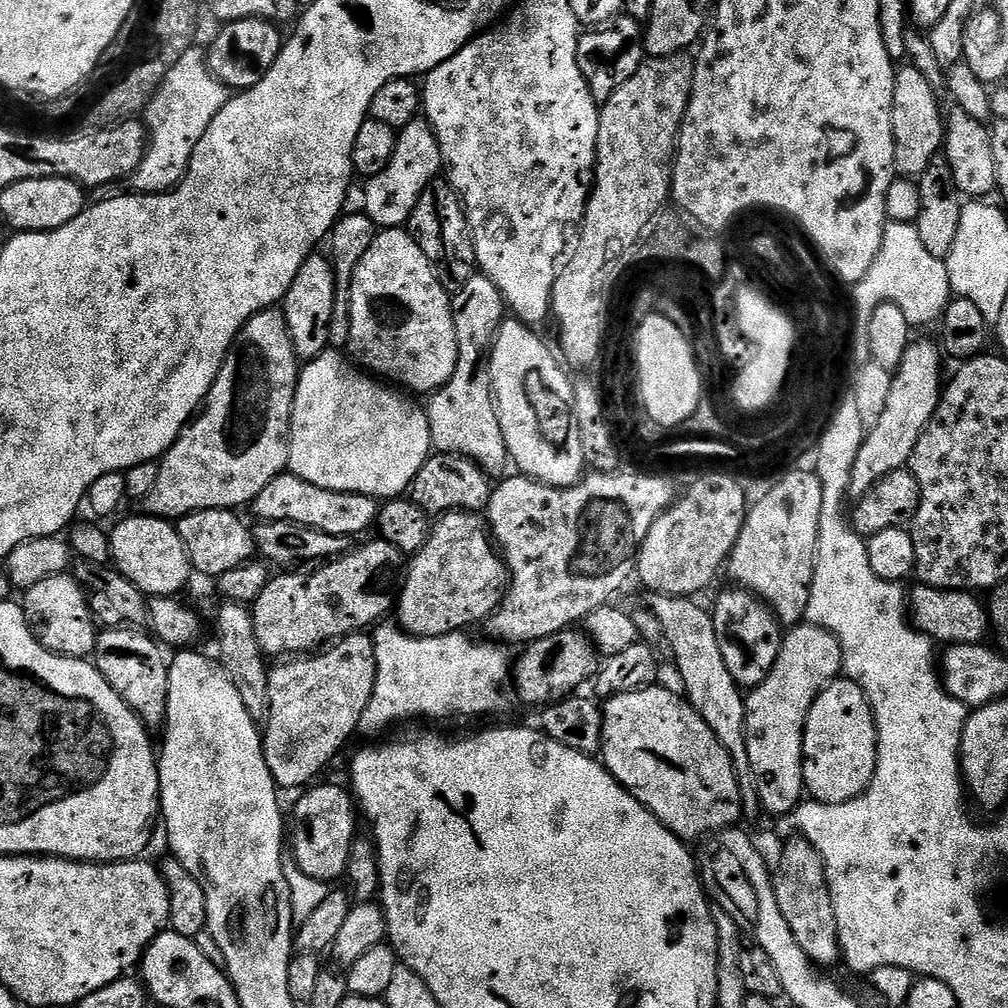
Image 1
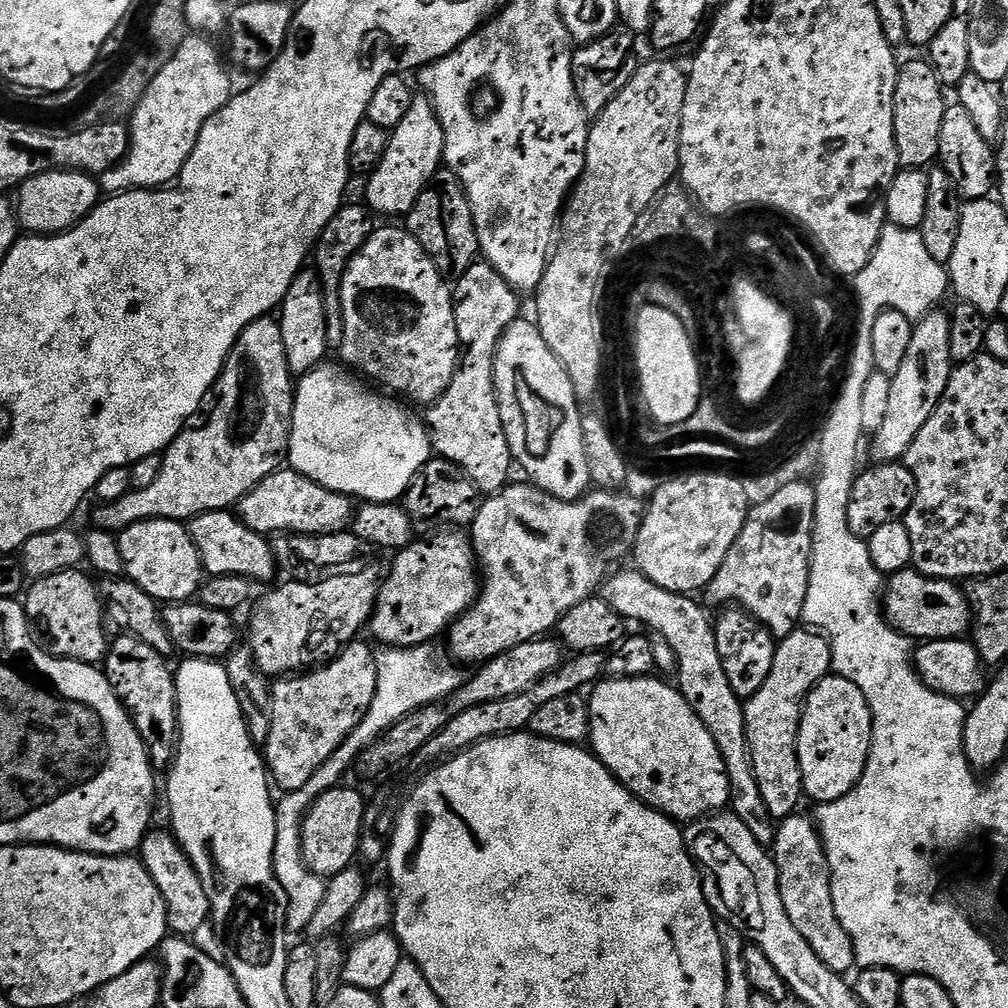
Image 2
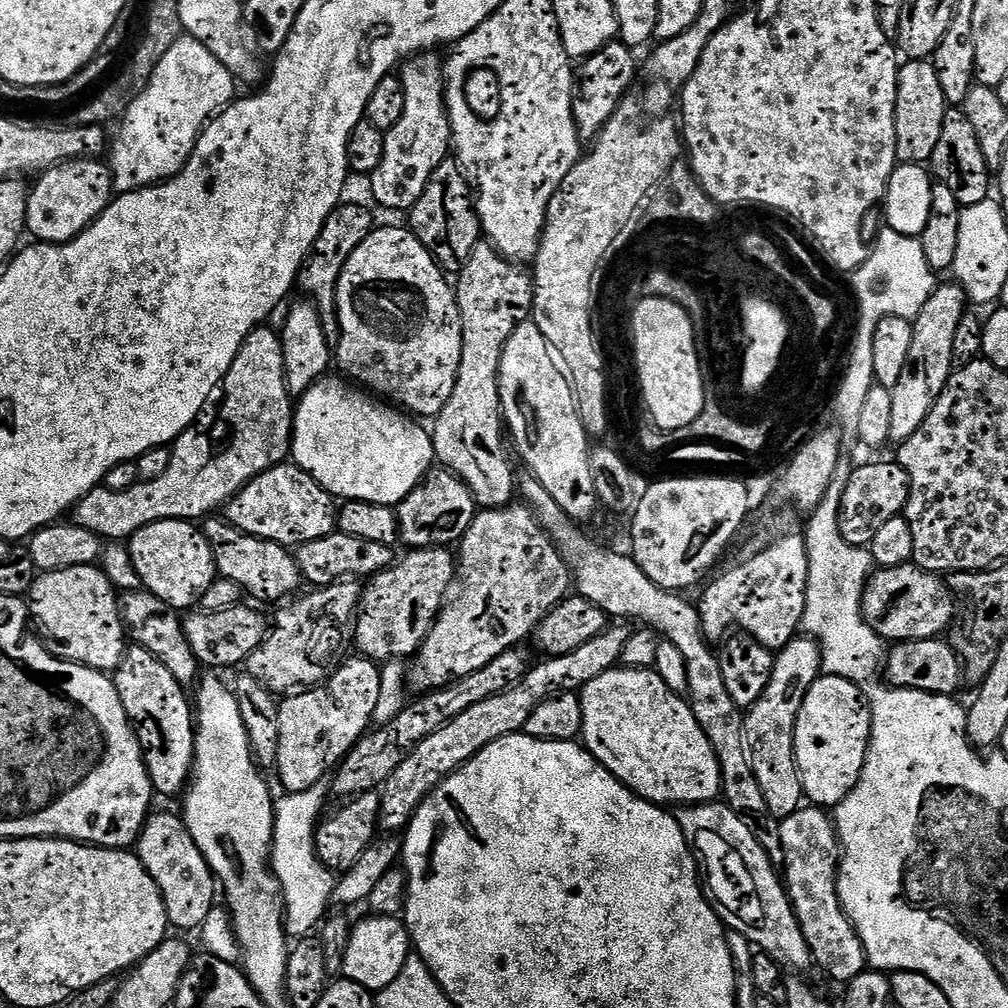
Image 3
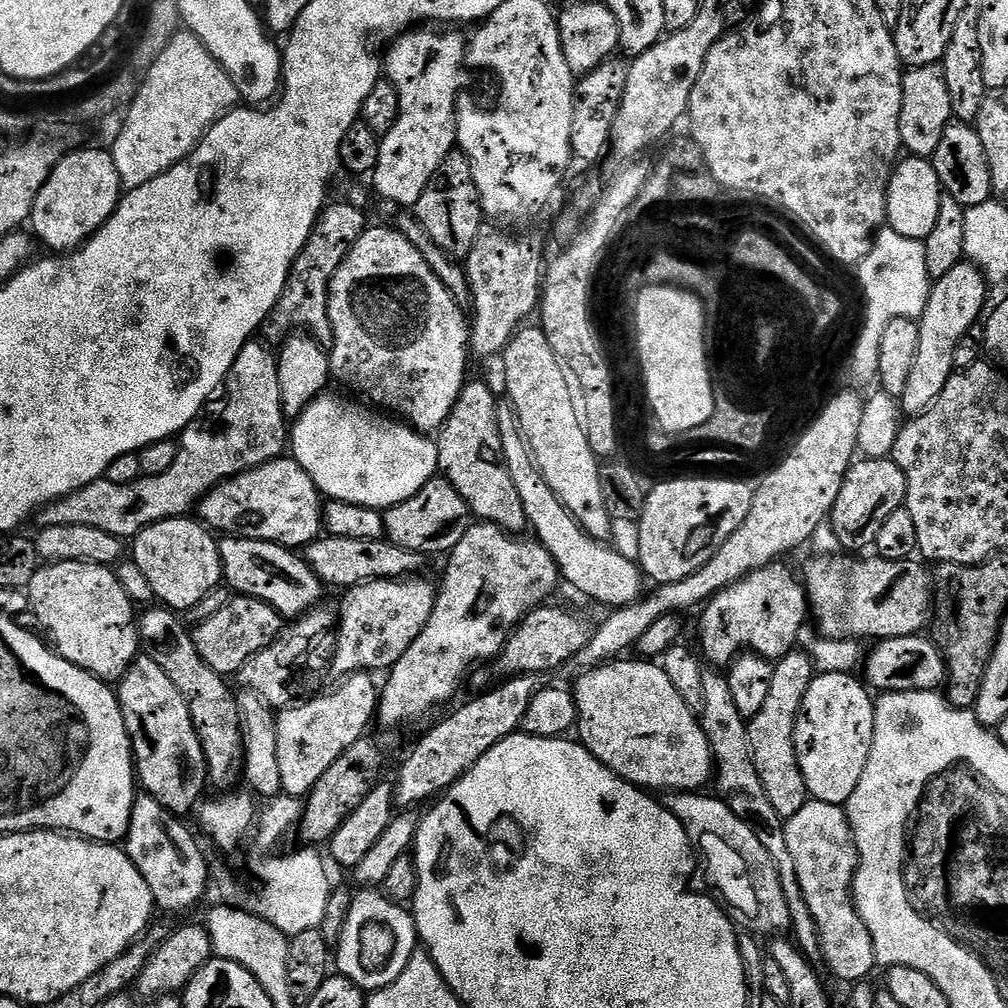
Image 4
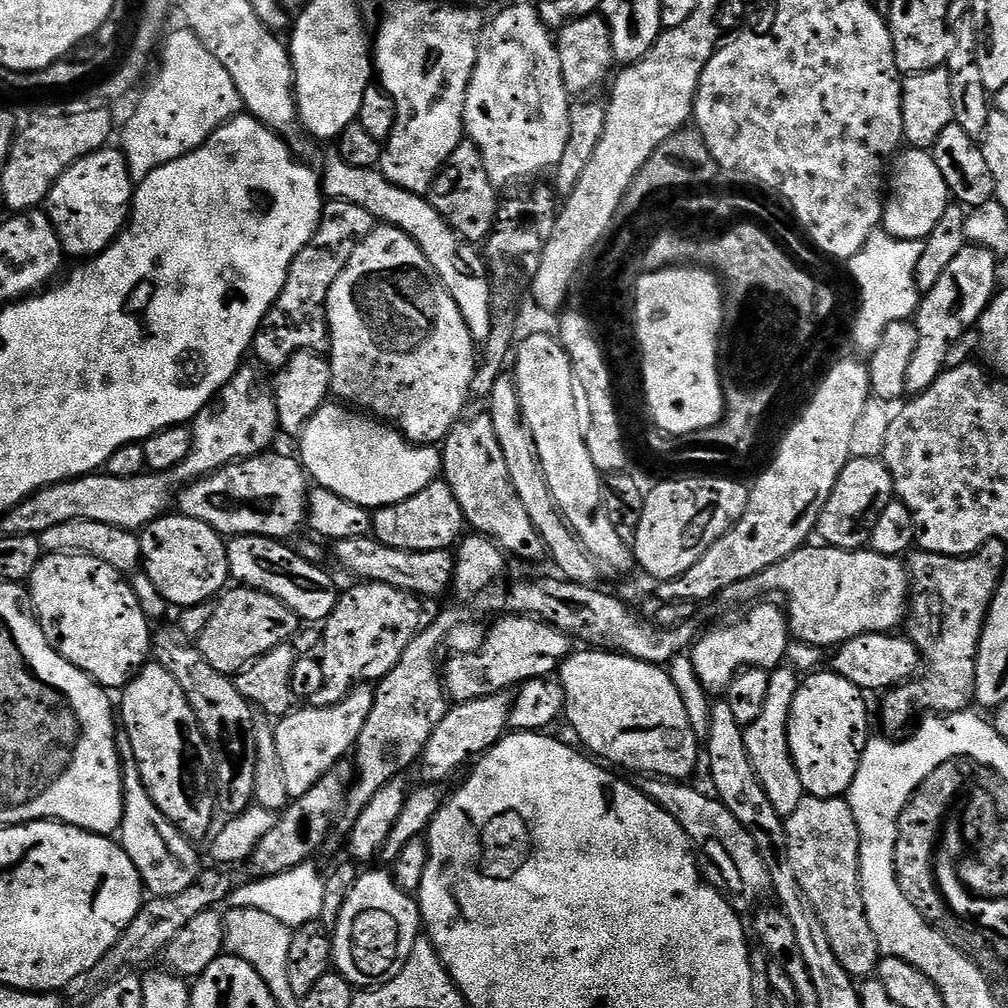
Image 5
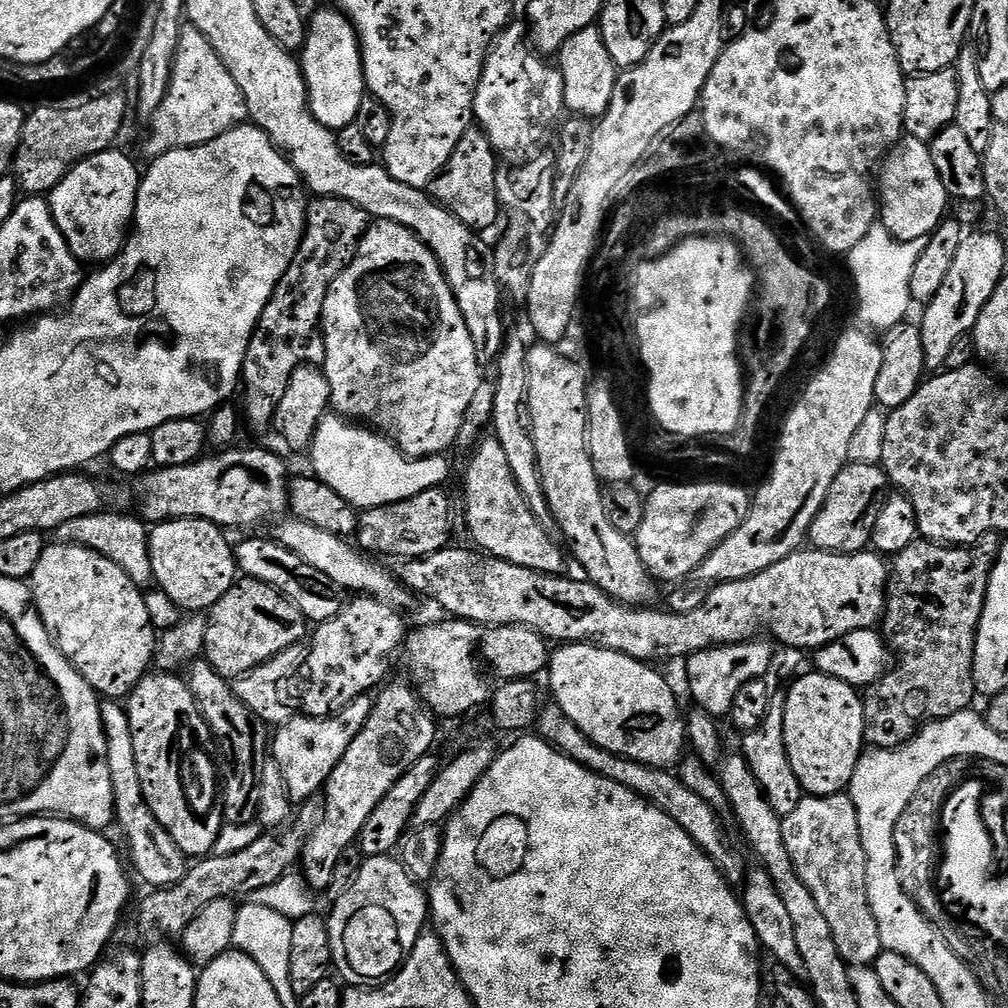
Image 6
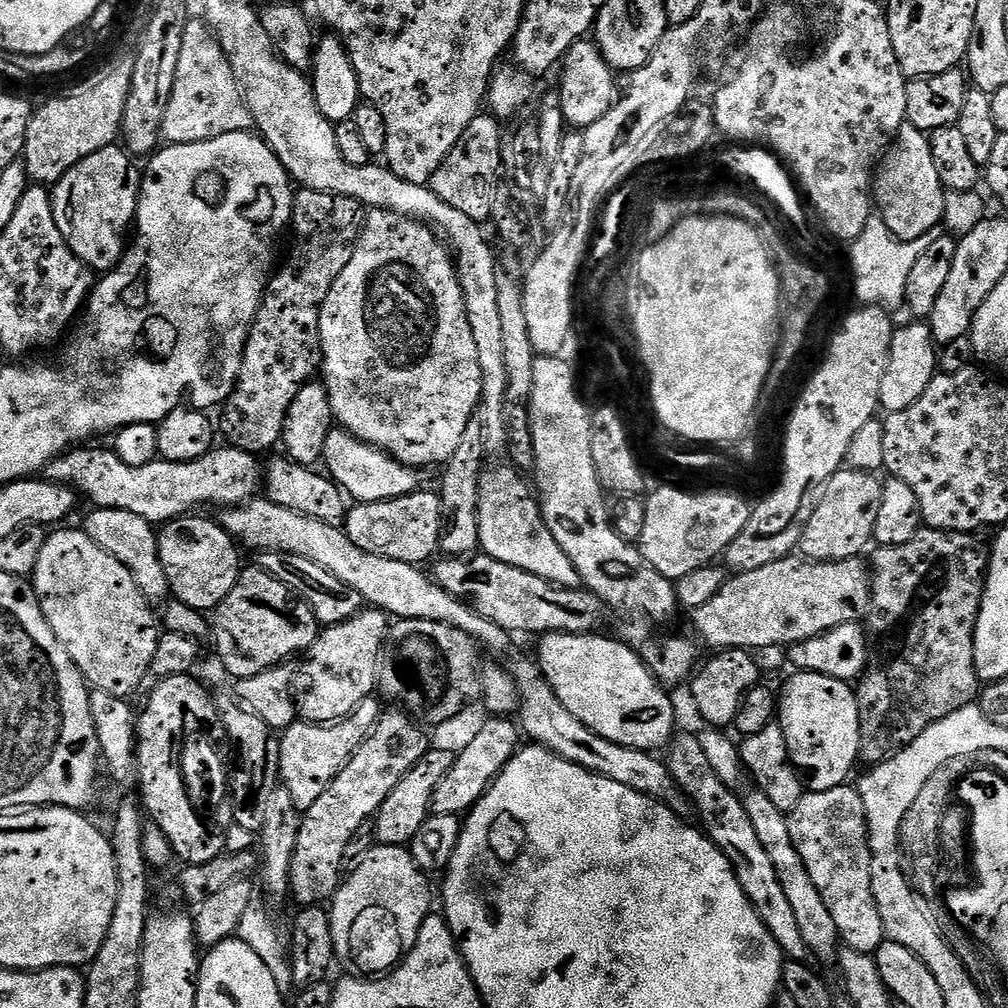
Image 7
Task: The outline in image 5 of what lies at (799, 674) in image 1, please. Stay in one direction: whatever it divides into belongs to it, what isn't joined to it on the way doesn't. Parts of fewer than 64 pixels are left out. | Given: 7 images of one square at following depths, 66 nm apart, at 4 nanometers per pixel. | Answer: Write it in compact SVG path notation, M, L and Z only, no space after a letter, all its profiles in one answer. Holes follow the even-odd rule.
M791 666L771 669L766 707L763 708L762 715L744 729L746 754L750 754L750 766L754 766L754 774L758 774L758 782L762 782L762 790L766 790L766 798L770 798L774 810L778 810L782 818L794 814L794 810L798 810L798 802L802 802L806 795L802 778L798 778L798 766L794 766L794 758L790 754L788 737L790 706L794 702L794 694L801 683L801 677Z

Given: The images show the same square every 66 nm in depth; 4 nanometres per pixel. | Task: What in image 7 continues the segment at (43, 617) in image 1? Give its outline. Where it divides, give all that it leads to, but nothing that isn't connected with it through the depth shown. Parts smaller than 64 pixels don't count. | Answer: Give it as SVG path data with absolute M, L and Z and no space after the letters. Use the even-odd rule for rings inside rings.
M68 526L49 531L46 546L42 546L42 554L38 554L38 566L30 577L40 600L40 609L50 630L54 630L58 642L92 688L106 690L106 694L131 697L131 692L140 688L142 678L146 678L150 662L154 662L154 650L158 650L162 628L157 613L156 616L152 613L155 611L142 590L138 590L134 578L130 578L130 570L122 566L118 558L102 550L102 546L79 527L64 527Z

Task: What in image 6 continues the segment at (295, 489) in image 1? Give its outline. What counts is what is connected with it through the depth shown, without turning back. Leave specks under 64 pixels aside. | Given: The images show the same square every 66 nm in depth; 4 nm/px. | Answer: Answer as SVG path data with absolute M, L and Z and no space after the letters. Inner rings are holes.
M240 447L221 451L224 452L221 456L205 455L186 466L156 468L143 473L138 480L138 504L140 500L143 519L152 526L164 520L209 520L231 530L239 524L252 528L283 517L289 511L290 483L283 458L264 448Z

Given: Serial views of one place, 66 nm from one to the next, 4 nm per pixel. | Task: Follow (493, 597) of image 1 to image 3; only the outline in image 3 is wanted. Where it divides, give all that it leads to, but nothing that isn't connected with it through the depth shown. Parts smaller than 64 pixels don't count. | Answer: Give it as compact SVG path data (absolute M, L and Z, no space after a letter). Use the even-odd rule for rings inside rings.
M447 547L418 548L409 551L407 553L409 556L404 556L401 560L399 557L391 568L371 577L363 585L360 593L360 607L354 621L355 651L359 655L377 662L400 662L405 659L403 656L415 657L420 651L422 642L430 634L434 622L440 617L440 610L449 599L454 588L454 581L458 576L457 557L453 553L451 556L448 552L451 551Z

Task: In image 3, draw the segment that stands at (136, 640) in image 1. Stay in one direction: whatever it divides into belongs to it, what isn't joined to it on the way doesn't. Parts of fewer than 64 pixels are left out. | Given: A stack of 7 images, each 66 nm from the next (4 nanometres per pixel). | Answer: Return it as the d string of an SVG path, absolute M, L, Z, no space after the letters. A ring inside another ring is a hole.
M132 646L125 651L122 662L118 665L114 673L114 683L116 689L118 690L118 698L122 702L122 706L126 710L129 720L132 721L132 729L136 732L136 737L140 743L140 749L144 751L144 765L148 771L148 777L152 783L153 789L157 793L160 792L164 796L176 796L179 797L181 793L185 791L186 785L189 783L190 777L192 775L192 764L196 760L196 729L194 727L194 708L188 700L184 697L184 692L186 692L185 685L178 682L178 678L174 678L174 674L170 674L170 670L166 670L166 666L162 666L162 662L158 662L158 658L154 658L154 654L150 654L150 650L141 648L139 646Z

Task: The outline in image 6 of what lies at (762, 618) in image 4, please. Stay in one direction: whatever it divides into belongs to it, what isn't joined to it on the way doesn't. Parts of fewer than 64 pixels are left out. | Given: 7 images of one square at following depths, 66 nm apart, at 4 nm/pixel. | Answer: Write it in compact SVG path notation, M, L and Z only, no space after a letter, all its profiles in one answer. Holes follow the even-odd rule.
M753 638L743 640L740 644L723 644L717 648L707 648L687 657L688 692L692 695L695 707L706 710L706 714L717 718L727 717L732 711L738 690L742 690L746 682L759 680L771 673L773 651L773 645L767 639Z

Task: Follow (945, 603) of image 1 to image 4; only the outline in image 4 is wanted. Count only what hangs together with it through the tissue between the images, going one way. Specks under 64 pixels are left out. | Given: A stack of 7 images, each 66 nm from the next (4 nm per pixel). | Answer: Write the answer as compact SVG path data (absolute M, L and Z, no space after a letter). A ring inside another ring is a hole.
M816 554L805 566L802 583L808 593L811 619L816 619L820 635L830 640L869 636L872 642L879 642L923 633L934 612L934 580L930 572L916 558L891 560L868 555L839 560L836 554Z

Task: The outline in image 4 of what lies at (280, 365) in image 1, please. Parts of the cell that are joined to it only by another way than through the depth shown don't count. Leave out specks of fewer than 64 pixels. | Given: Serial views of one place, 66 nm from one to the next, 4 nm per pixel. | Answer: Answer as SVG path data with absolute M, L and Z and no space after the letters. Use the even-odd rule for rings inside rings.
M250 342L246 346L242 346L242 350L238 354L238 358L234 362L234 366L230 370L228 379L226 381L226 392L228 388L228 401L224 404L224 421L220 424L220 429L215 432L212 428L199 428L199 423L193 422L179 433L178 443L180 445L180 453L178 458L174 458L174 466L170 466L170 470L166 470L166 474L158 474L157 476L141 476L140 479L130 482L129 484L119 484L118 482L110 482L107 478L101 478L90 482L86 486L82 486L78 490L74 490L69 496L58 498L52 504L45 504L43 508L39 509L34 516L34 524L37 529L49 528L50 526L98 526L98 530L106 530L106 534L114 534L121 538L134 538L141 530L151 524L157 524L160 520L174 520L177 518L184 518L189 515L188 512L199 505L200 499L206 495L211 488L217 488L223 480L229 480L231 476L237 476L243 472L248 472L252 468L256 468L260 464L265 464L271 460L281 459L285 455L286 449L290 444L290 424L284 415L284 407L282 406L282 390L278 386L278 370L280 369L278 363L278 356L275 351L272 352L267 343Z

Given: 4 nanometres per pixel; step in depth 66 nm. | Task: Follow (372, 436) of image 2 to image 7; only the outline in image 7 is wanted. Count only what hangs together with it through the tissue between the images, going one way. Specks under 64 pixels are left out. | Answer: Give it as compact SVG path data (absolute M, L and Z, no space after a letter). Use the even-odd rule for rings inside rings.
M334 430L326 438L322 464L323 467L328 467L327 475L339 484L353 501L362 504L393 500L415 492L421 487L420 480L416 477L419 476L417 469L398 463L393 456L389 456L381 448L362 442L343 430Z

